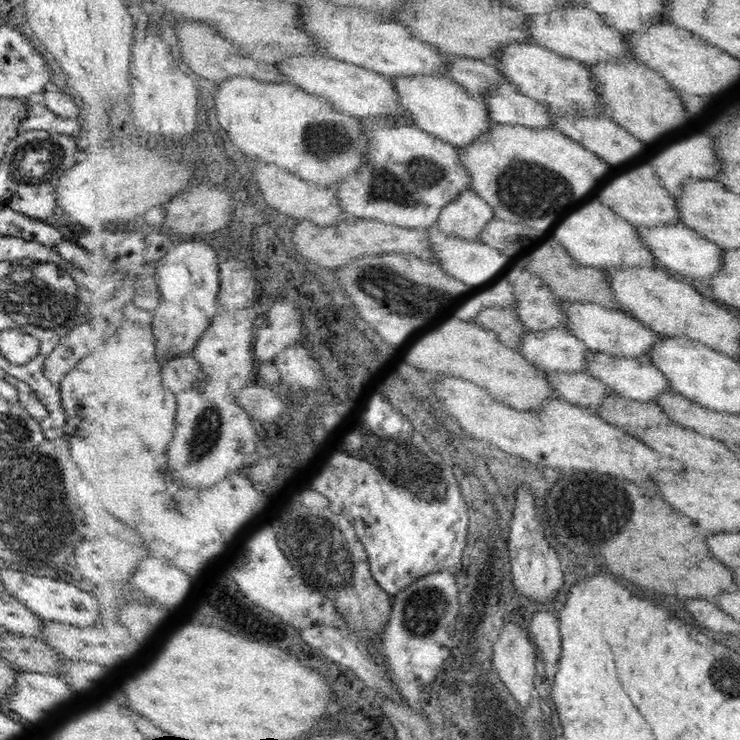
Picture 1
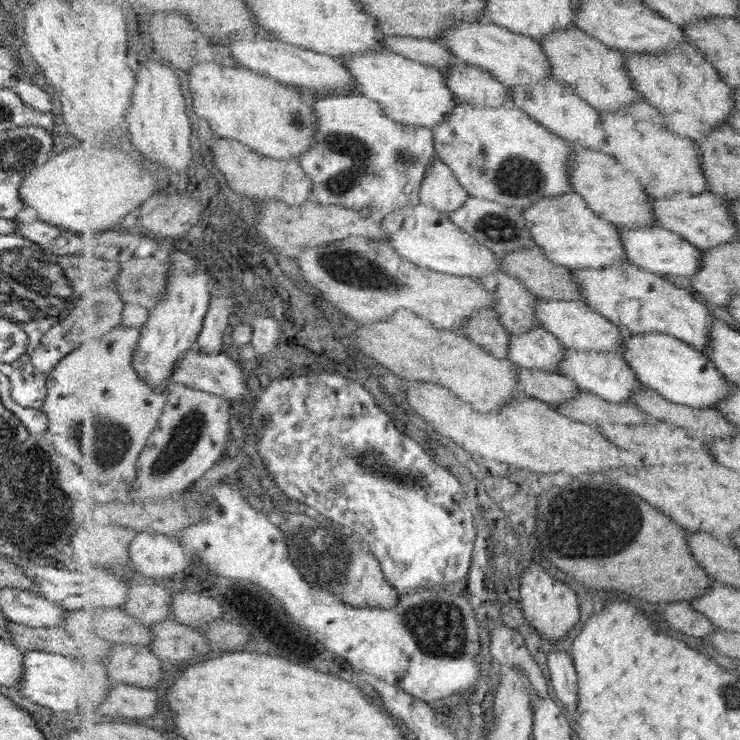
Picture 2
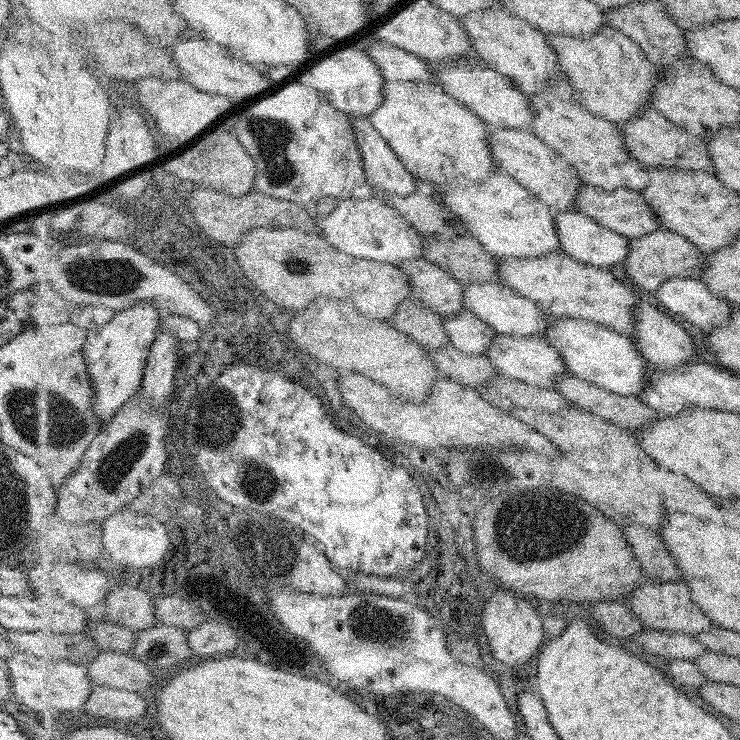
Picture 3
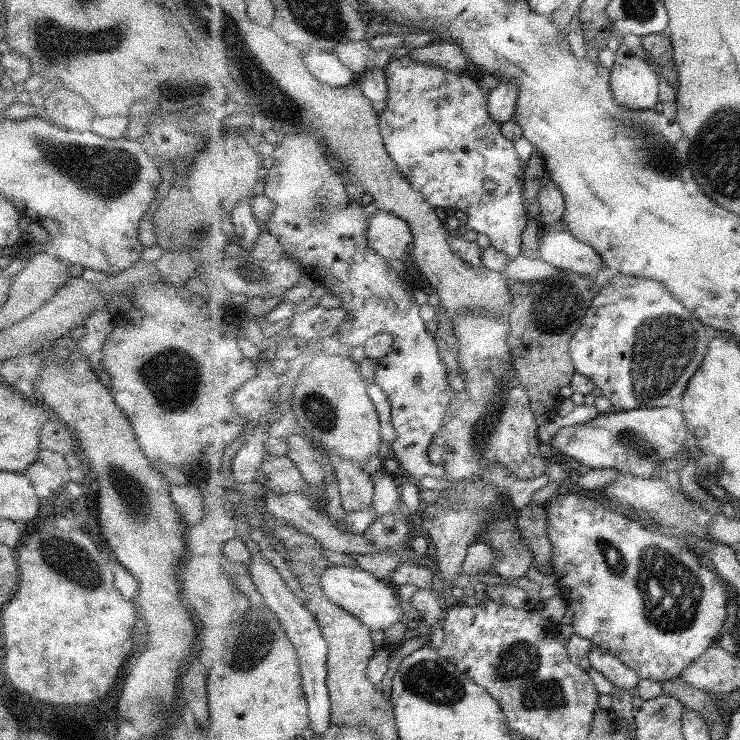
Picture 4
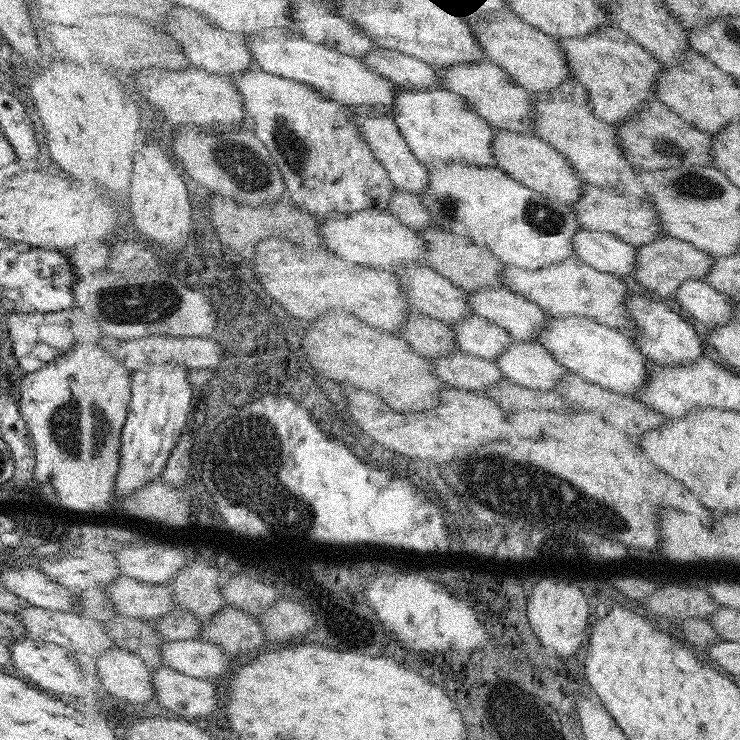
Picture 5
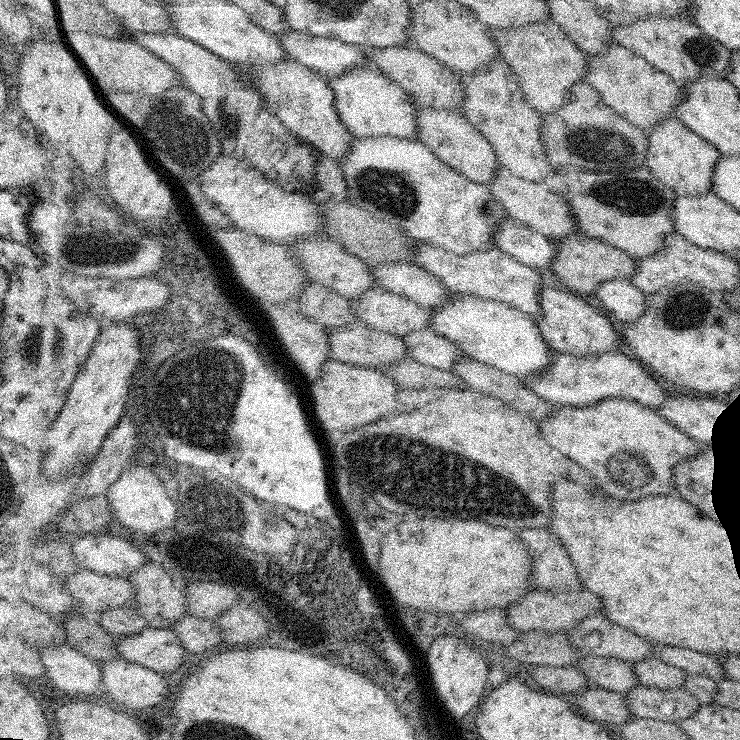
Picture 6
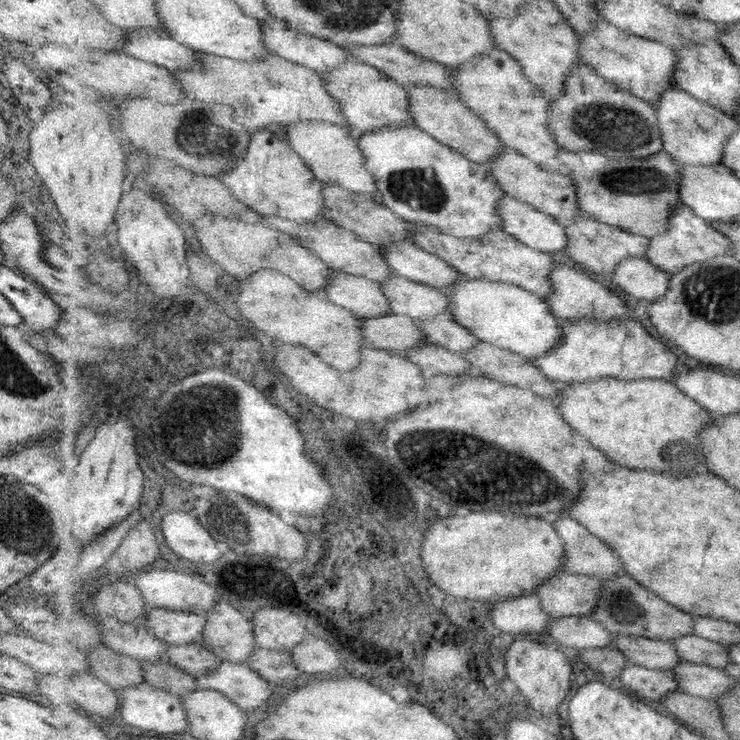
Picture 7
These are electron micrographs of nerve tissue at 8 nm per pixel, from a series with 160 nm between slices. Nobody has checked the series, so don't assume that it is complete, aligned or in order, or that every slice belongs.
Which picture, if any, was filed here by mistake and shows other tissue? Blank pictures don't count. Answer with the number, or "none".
4

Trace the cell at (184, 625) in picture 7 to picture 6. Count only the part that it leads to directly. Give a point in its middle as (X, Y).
(98, 592)

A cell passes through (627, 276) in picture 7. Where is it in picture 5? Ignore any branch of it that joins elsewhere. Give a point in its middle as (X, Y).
(700, 299)

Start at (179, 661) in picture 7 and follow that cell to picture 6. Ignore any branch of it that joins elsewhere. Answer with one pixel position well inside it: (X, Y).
(124, 622)

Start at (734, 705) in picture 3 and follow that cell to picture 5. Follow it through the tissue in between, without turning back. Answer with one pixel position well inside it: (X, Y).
(739, 659)

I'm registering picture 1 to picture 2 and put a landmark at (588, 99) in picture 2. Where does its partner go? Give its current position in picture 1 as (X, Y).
(605, 117)

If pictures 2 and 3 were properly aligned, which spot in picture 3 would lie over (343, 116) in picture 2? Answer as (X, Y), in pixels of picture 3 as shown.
(299, 105)

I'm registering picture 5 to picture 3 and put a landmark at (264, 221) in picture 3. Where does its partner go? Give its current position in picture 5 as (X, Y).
(305, 237)

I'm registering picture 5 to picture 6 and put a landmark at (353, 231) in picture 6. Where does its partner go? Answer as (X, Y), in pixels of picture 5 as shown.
(410, 246)

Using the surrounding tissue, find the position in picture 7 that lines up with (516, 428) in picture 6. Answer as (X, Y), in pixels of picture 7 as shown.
(568, 420)

